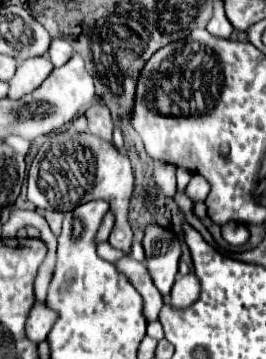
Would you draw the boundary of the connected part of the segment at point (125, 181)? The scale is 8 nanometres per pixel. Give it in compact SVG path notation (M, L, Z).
M62 131L50 135L32 161L28 177L28 201L32 201L40 209L52 211L74 211L74 207L92 199L108 201L114 211L116 223L108 243L128 253L132 245L132 231L128 225L128 201L132 183L134 179L130 159L124 153L116 151L112 143L96 139L88 133Z

